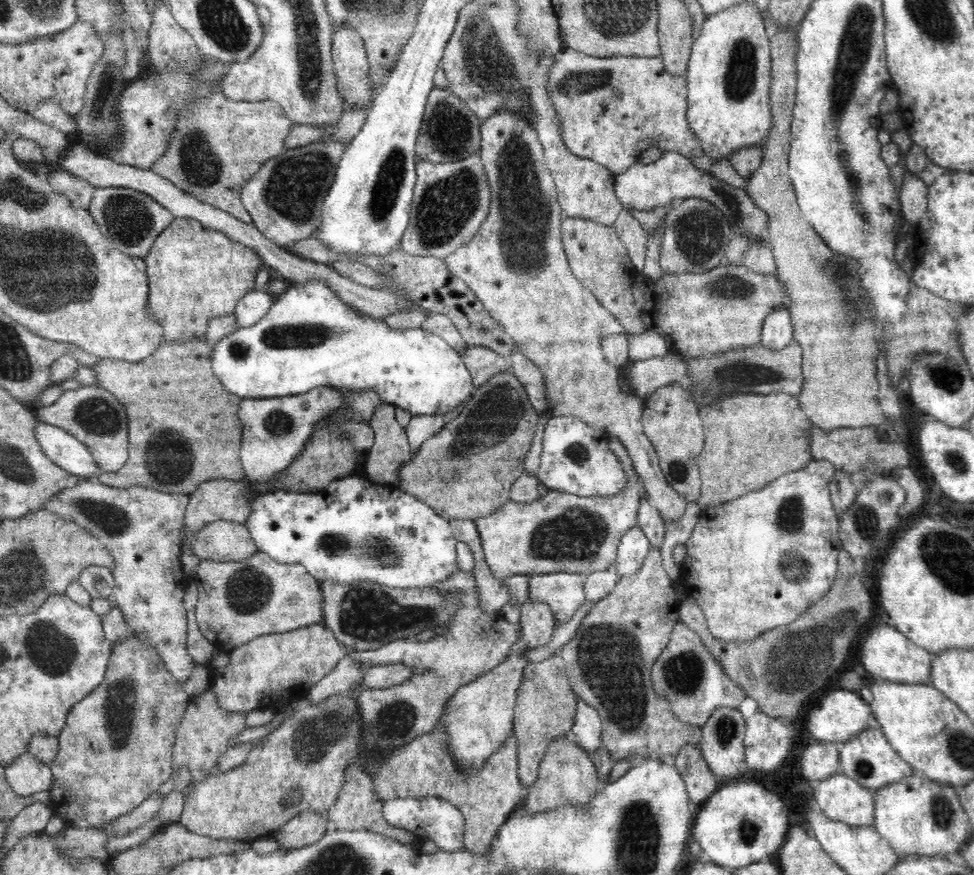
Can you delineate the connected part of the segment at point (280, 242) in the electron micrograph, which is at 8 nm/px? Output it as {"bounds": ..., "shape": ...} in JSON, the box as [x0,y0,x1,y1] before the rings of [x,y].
{"bounds":[241,136,347,250],"shape":[[[328,136],[324,140],[300,146],[300,148],[286,149],[278,156],[272,157],[272,160],[268,159],[268,162],[263,162],[256,174],[253,174],[252,178],[242,187],[241,201],[244,208],[250,213],[257,229],[274,245],[287,250],[288,246],[314,237],[314,234],[320,230],[322,204],[334,182],[340,156],[344,154],[346,147],[347,145],[343,142],[333,142]]]}

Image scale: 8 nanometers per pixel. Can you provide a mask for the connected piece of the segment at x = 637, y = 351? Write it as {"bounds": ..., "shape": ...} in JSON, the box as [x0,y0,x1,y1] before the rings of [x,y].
{"bounds":[626,330,670,363],"shape":[[[654,330],[644,331],[640,335],[626,334],[626,337],[628,337],[630,363],[664,358],[670,351],[666,344],[666,339]]]}

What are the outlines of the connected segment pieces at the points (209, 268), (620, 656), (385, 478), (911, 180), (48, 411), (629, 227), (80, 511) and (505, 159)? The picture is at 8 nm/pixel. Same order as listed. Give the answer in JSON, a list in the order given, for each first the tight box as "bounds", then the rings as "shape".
[{"bounds":[145,218,264,344],"shape":[[[174,218],[172,224],[152,244],[145,263],[150,284],[148,315],[162,327],[163,340],[168,344],[188,342],[194,338],[205,340],[211,319],[234,315],[238,302],[254,288],[256,274],[264,266],[260,255],[252,247],[218,230],[204,227],[195,218]]]},{"bounds":[560,546,762,763],"shape":[[[651,546],[644,561],[642,569],[636,574],[620,576],[620,578],[609,571],[598,571],[587,575],[582,573],[586,598],[588,601],[595,602],[595,604],[592,610],[586,614],[586,618],[584,618],[582,626],[578,628],[576,636],[560,650],[560,655],[565,660],[567,677],[574,692],[586,704],[599,712],[602,721],[601,744],[608,750],[615,763],[632,758],[634,753],[640,754],[644,758],[674,763],[674,759],[678,756],[678,752],[684,744],[700,744],[700,740],[702,740],[699,729],[680,721],[674,715],[674,711],[670,707],[670,701],[666,697],[658,695],[654,691],[654,685],[652,685],[652,666],[658,660],[658,656],[664,652],[664,648],[668,646],[676,623],[682,621],[688,628],[696,631],[700,635],[700,640],[712,652],[712,656],[724,667],[724,673],[728,673],[728,677],[746,692],[750,692],[750,694],[754,694],[754,690],[756,690],[756,694],[762,692],[762,688],[758,686],[758,682],[762,682],[762,680],[752,678],[752,664],[746,662],[744,652],[754,650],[752,642],[722,642],[722,639],[710,634],[704,612],[700,610],[700,606],[694,598],[686,596],[680,602],[676,591],[674,591],[674,586],[677,583],[668,576],[663,566],[661,549]]]},{"bounds":[363,403,413,486],"shape":[[[385,403],[376,408],[370,426],[374,430],[375,439],[373,447],[365,458],[363,476],[374,483],[397,486],[397,472],[403,462],[413,458],[413,454],[405,428],[396,421],[395,406]]]},{"bounds":[901,168,928,228],"shape":[[[907,168],[901,186],[901,212],[909,225],[917,228],[927,210],[928,185]]]},{"bounds":[33,385,129,472],"shape":[[[95,385],[67,390],[52,404],[33,410],[38,421],[58,426],[88,447],[95,464],[104,472],[118,472],[129,456],[126,409],[106,389]]]},{"bounds":[612,210,647,281],"shape":[[[620,210],[616,222],[612,224],[626,249],[632,263],[634,263],[636,276],[640,281],[645,278],[644,264],[646,264],[647,232],[640,221],[628,210]]]},{"bounds":[42,479,195,684],"shape":[[[85,479],[74,488],[52,496],[42,506],[88,529],[106,545],[115,561],[112,570],[115,585],[111,595],[114,604],[124,613],[129,630],[142,641],[148,639],[168,672],[181,684],[192,676],[195,665],[186,646],[187,610],[181,591],[188,583],[188,576],[182,571],[180,550],[180,532],[185,524],[188,502],[190,495],[187,494],[163,493],[140,485],[112,488]]]},{"bounds":[444,109,688,522],"shape":[[[498,109],[481,123],[480,134],[480,157],[490,185],[490,210],[478,234],[468,244],[460,246],[456,252],[444,258],[446,267],[475,292],[484,309],[504,326],[506,333],[514,340],[516,350],[540,369],[550,416],[574,416],[599,432],[604,431],[608,437],[618,437],[628,449],[634,469],[648,491],[650,504],[658,509],[664,522],[680,520],[688,501],[666,481],[657,451],[643,431],[641,419],[644,403],[621,391],[618,385],[621,369],[609,364],[603,354],[602,338],[622,334],[624,328],[596,296],[582,286],[568,263],[566,249],[560,239],[564,216],[557,199],[555,180],[545,163],[545,149],[538,133],[514,111]]]}]

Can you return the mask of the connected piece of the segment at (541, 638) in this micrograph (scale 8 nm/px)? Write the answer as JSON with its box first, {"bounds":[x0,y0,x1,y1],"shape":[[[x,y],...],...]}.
{"bounds":[520,594,557,649],"shape":[[[526,594],[526,602],[521,608],[520,622],[523,639],[530,649],[550,644],[552,632],[557,626],[549,606],[543,602],[532,602],[529,594]]]}

